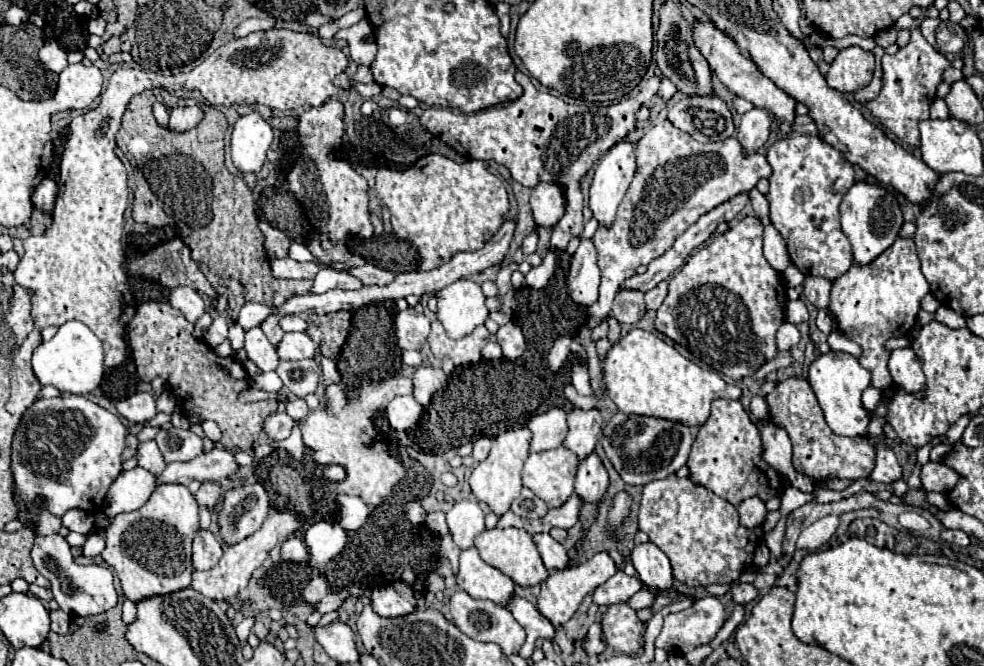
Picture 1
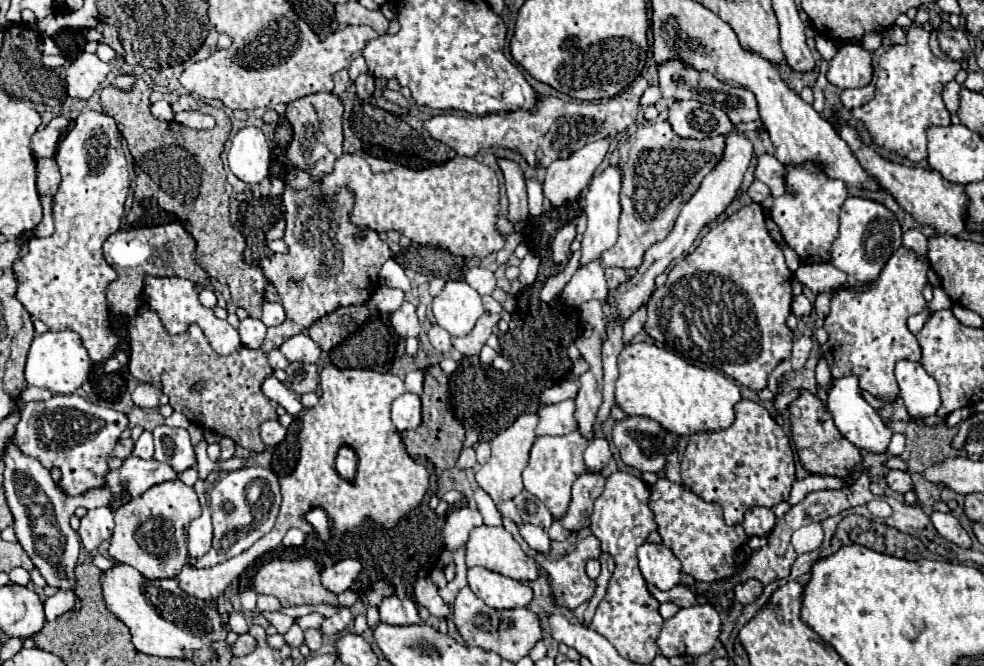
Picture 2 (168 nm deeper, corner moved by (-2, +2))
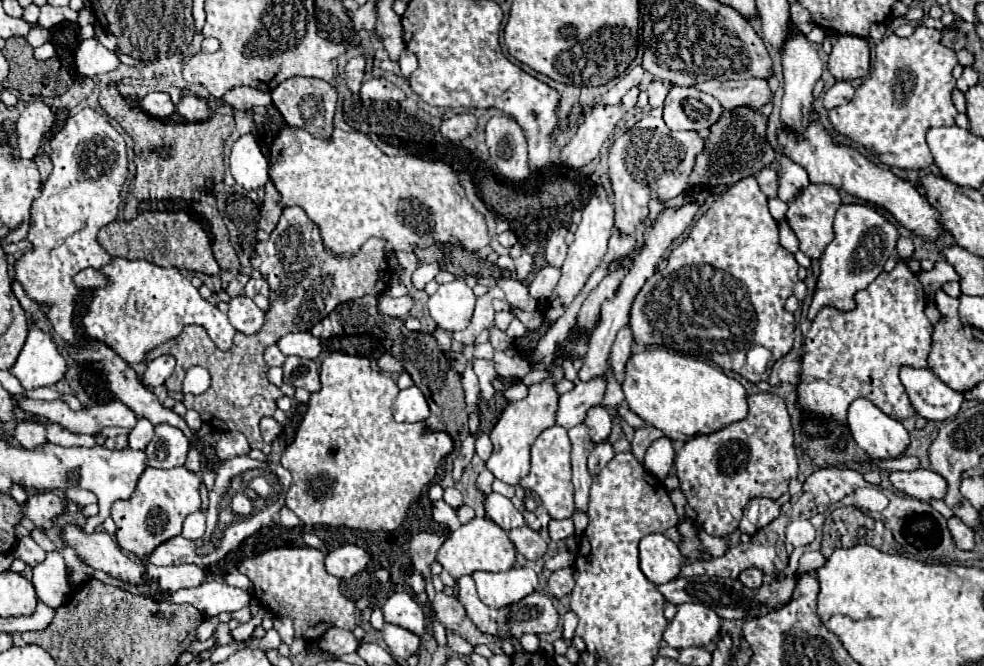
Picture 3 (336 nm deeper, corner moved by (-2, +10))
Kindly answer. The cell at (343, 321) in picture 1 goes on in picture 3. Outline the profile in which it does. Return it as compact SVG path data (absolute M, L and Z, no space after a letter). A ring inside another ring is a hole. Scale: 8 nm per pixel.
M365 295L361 299L353 299L353 301L339 305L333 313L329 313L325 319L321 319L311 329L311 333L319 339L329 339L335 335L363 335L363 333L383 337L385 351L401 361L403 369L411 375L411 379L423 391L423 395L429 403L431 413L424 423L427 423L427 427L433 431L445 431L453 437L453 451L445 457L445 469L447 471L451 469L453 459L459 453L463 437L469 435L467 413L465 413L465 395L463 395L463 387L461 387L461 375L451 369L451 365L447 363L447 357L441 353L433 335L419 333L419 331L409 333L401 319L385 317L377 309L377 297L371 297L371 295Z

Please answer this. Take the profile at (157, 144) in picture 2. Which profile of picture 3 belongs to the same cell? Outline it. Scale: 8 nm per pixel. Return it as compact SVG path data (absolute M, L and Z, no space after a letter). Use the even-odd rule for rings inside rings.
M115 83L107 85L99 93L99 103L101 109L115 119L123 131L133 137L135 141L135 165L137 165L137 175L135 181L131 181L127 203L125 203L125 221L131 221L137 217L137 205L143 199L155 197L158 201L167 199L187 199L193 201L193 211L195 215L207 219L211 223L211 233L215 237L213 241L213 253L223 271L235 271L239 269L239 259L235 249L229 243L229 231L227 225L217 209L215 197L203 193L205 183L211 179L221 181L223 179L223 145L225 139L233 133L235 129L235 119L233 115L223 115L217 113L216 101L211 98L204 98L208 105L214 110L213 117L207 121L197 121L197 123L175 123L175 121L161 121L157 117L147 115L141 109L135 109L127 105L127 101L121 97L117 91Z

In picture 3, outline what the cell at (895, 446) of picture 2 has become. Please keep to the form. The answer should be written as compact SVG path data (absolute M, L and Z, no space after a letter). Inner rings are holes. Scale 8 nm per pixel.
M903 367L901 381L917 415L929 421L951 419L963 403L963 395L949 389L929 369Z

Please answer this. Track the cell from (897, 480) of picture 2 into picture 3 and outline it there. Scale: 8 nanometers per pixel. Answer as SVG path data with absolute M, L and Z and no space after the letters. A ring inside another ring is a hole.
M931 469L893 471L891 483L897 491L925 503L929 503L931 499L943 499L947 493L947 481Z

